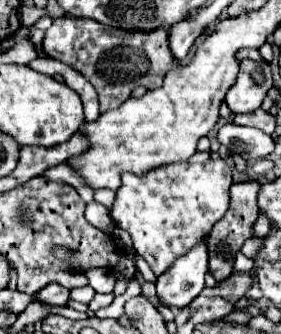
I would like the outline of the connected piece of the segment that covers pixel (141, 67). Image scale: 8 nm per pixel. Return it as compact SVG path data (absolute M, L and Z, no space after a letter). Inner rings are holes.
M62 16L52 22L44 36L44 52L54 60L72 66L92 82L98 92L100 112L118 108L130 98L136 86L144 86L146 90L160 88L164 74L178 66L168 48L166 28L158 28L154 32L122 32L88 18L72 16Z

